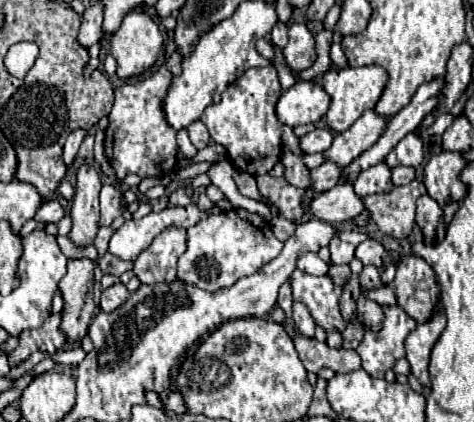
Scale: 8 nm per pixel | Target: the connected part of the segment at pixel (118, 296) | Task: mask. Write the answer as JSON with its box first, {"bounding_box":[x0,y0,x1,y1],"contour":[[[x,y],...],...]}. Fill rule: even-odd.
{"bounding_box":[99,283,129,313],"contour":[[[115,283],[103,291],[99,307],[101,307],[101,311],[111,313],[111,309],[117,309],[119,305],[123,305],[123,301],[127,301],[127,297],[129,297],[127,287],[123,283]]]}

